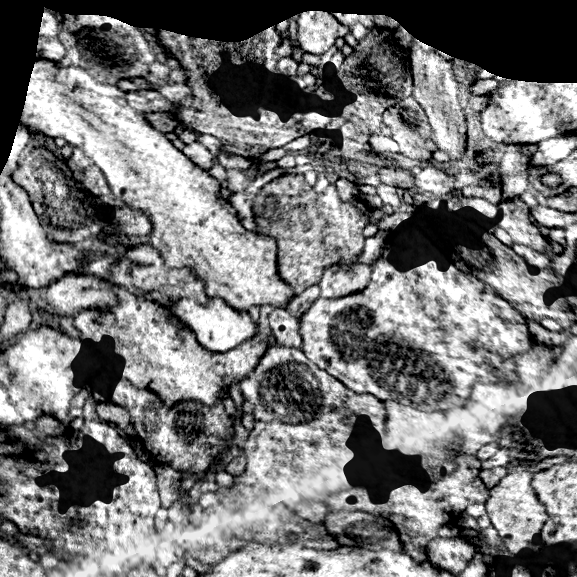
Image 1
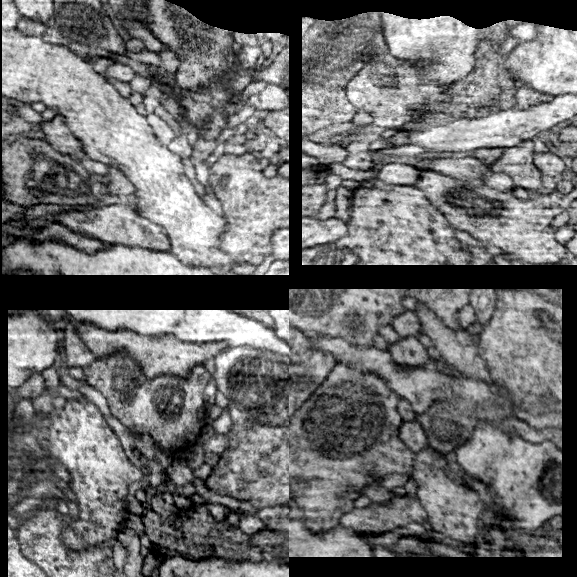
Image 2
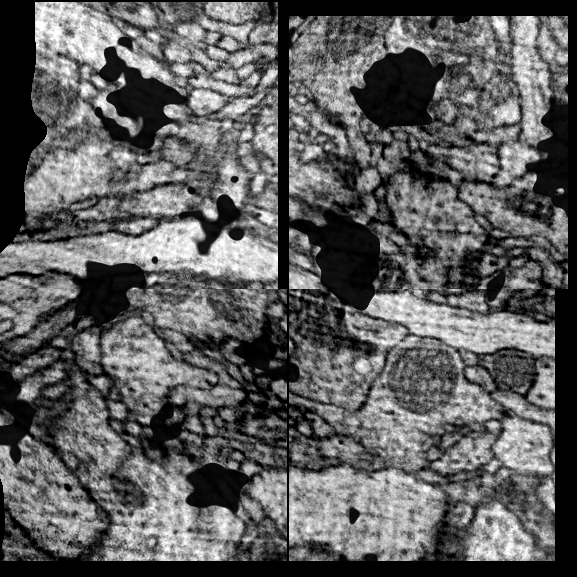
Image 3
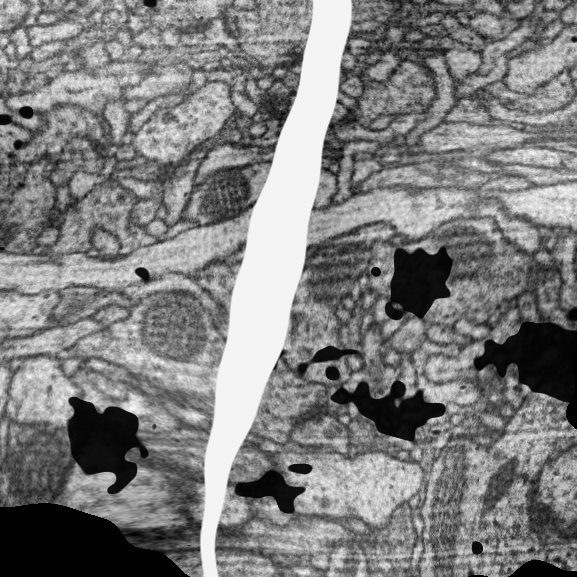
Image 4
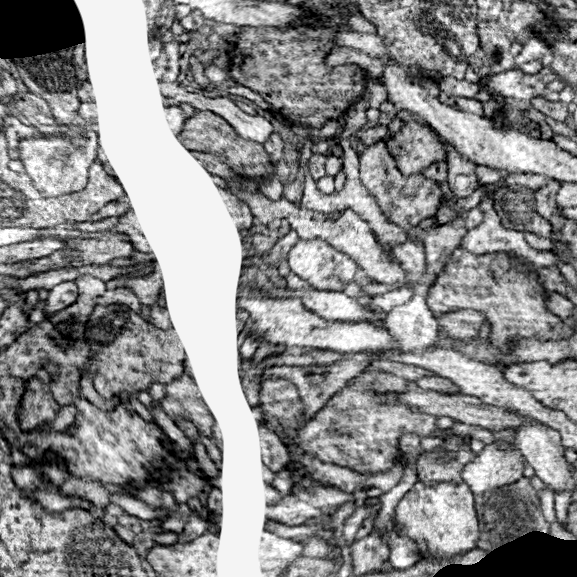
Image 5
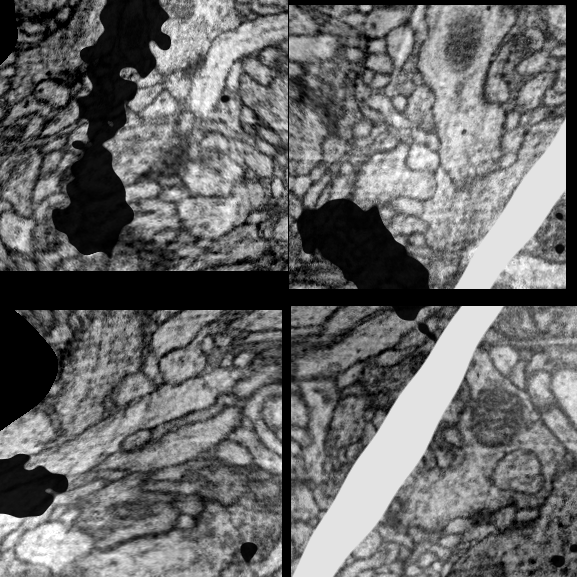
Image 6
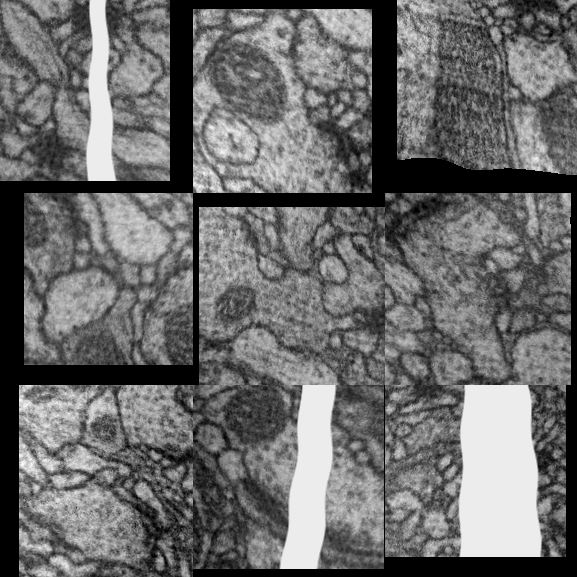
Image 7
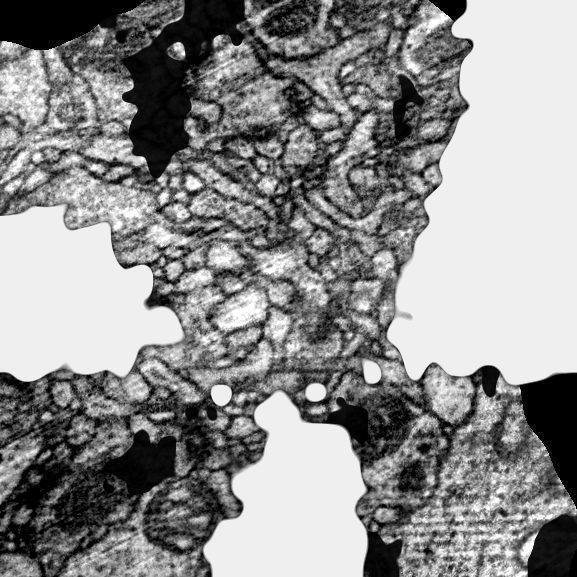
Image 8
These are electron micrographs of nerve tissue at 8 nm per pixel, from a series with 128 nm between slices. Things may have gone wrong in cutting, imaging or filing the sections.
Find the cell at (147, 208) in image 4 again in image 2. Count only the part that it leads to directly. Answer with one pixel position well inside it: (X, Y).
(460, 351)

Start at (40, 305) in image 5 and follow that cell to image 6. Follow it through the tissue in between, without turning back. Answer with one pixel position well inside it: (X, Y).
(518, 377)

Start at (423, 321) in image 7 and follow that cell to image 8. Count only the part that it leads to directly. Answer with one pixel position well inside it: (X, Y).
(93, 404)

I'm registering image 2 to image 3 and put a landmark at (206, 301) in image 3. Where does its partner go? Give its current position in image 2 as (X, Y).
(155, 391)

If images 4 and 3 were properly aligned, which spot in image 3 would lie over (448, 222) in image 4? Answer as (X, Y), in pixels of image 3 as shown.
(196, 266)

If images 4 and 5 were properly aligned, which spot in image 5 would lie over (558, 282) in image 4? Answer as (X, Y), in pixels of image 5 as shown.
(1, 357)

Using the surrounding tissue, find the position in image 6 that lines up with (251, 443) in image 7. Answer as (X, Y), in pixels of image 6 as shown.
(269, 533)

